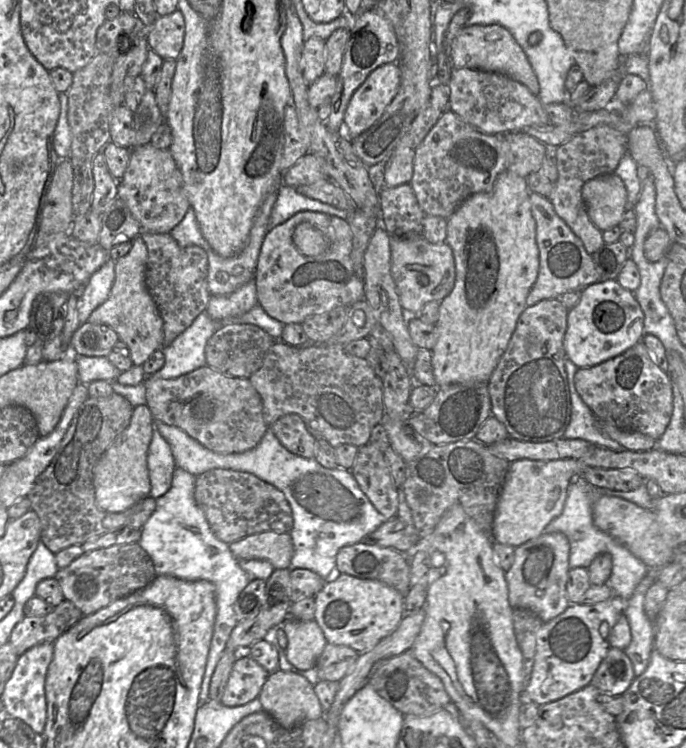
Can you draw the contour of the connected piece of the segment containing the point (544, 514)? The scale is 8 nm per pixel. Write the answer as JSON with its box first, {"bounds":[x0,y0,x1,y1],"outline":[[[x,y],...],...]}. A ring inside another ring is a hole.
{"bounds":[492,459,586,548],"outline":[[[577,459],[529,460],[511,462],[499,492],[492,523],[494,543],[513,548],[541,535],[563,510],[572,476],[586,469]]]}

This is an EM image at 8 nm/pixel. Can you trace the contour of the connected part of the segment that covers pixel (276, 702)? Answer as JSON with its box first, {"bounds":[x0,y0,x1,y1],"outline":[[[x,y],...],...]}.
{"bounds":[258,670,324,728],"outline":[[[282,670],[269,674],[258,699],[263,711],[268,713],[279,725],[284,728],[294,728],[307,720],[320,718],[324,711],[319,698],[315,694],[314,686],[303,676]]]}

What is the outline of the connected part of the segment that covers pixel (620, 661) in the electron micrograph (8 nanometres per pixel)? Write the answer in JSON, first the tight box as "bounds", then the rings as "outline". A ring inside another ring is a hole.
{"bounds":[590,647,635,695],"outline":[[[610,647],[590,684],[600,692],[622,695],[635,677],[632,662],[626,653],[619,648]]]}

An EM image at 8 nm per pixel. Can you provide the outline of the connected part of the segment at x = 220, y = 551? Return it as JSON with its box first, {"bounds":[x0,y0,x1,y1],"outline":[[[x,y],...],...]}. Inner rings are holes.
{"bounds":[138,468,251,706],"outline":[[[175,468],[171,487],[156,499],[156,509],[141,528],[138,544],[152,559],[157,576],[168,575],[187,581],[207,580],[215,586],[217,612],[199,693],[198,702],[201,706],[209,700],[213,672],[232,630],[238,624],[234,604],[251,579],[240,567],[229,544],[215,536],[203,511],[197,505],[194,498],[196,478],[182,468]]]}

